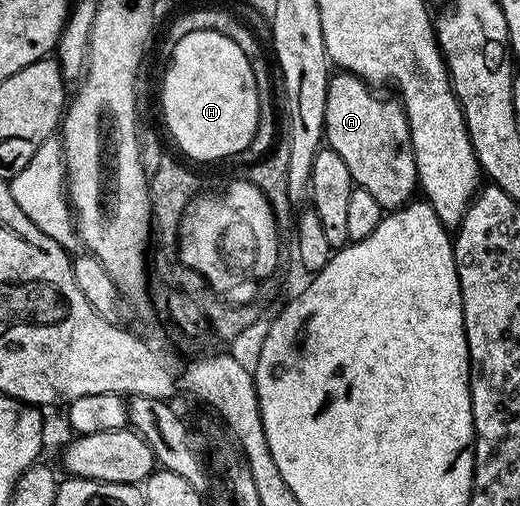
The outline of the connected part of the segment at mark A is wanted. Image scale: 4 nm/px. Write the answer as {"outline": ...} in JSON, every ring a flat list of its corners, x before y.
{"outline":[[340,72,329,77,324,137,327,149,338,152,346,168,350,168,353,183,370,192,385,212,391,212,407,206,413,201,412,193,417,193,416,157,404,107,395,97,379,98,376,94,353,74]]}

